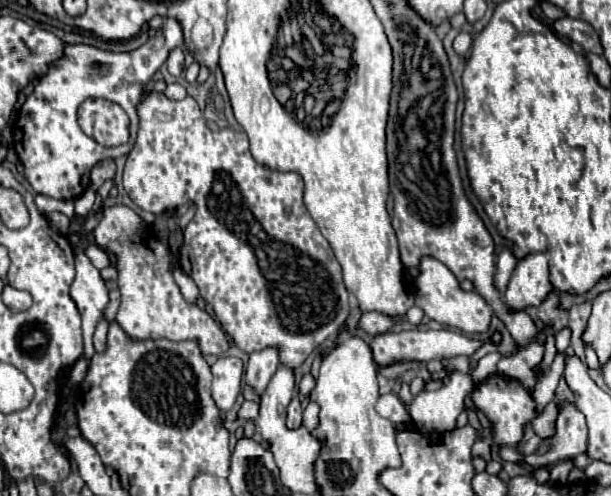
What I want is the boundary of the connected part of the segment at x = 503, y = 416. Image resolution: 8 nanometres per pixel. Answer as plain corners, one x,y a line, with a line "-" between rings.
492,375
484,383
476,385
476,389
472,391
472,401
492,421
494,443
498,443
498,445
516,445
522,439
524,423
536,417
536,403
530,397
530,393
522,391
522,387
518,387
518,383
510,383
508,379
504,379
500,375

